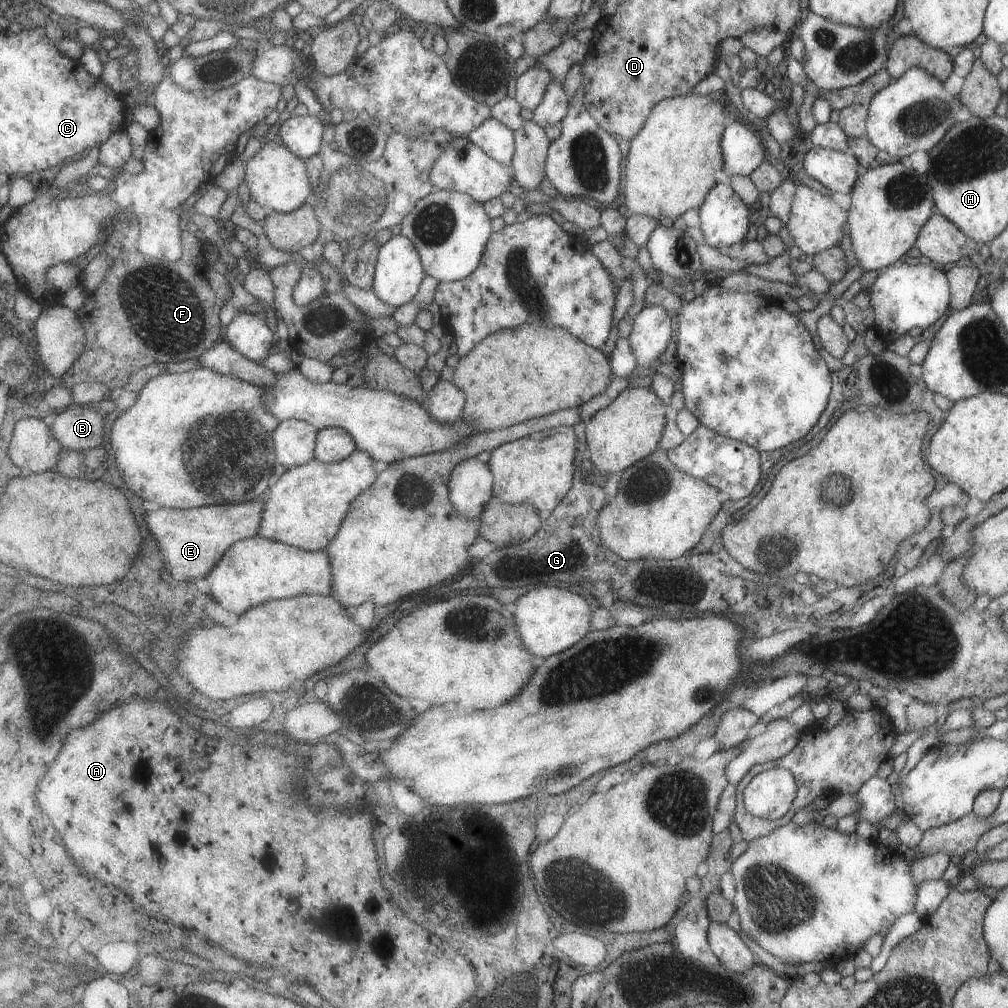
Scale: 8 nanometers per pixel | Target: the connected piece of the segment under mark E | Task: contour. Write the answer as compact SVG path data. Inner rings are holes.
M265 500L194 509L163 507L155 512L151 511L145 520L147 528L159 544L168 569L180 581L190 581L207 578L236 542L259 535L265 509Z

